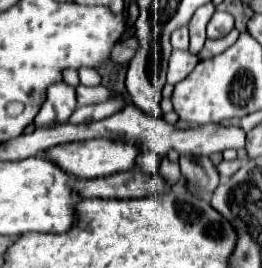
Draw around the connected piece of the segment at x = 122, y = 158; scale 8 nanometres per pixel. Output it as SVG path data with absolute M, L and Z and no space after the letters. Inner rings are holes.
M91 139L91 141L73 141L67 145L51 147L45 153L45 159L55 163L59 169L67 171L71 177L77 179L93 179L93 177L105 177L113 175L117 171L129 171L135 167L137 159L137 147L129 143L119 143L111 139Z

